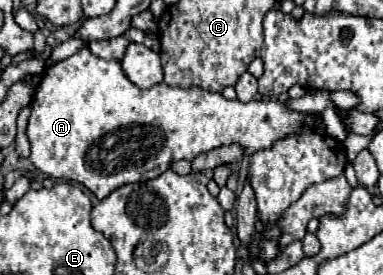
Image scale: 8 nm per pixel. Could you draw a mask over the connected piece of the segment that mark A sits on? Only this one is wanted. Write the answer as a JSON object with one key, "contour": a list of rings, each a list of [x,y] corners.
{"contour":[[[80,49],[76,55],[50,65],[30,103],[30,117],[26,125],[26,137],[30,141],[32,153],[30,161],[38,171],[52,179],[68,179],[90,189],[98,199],[106,199],[112,191],[122,185],[148,181],[170,169],[174,161],[192,161],[198,153],[222,145],[240,145],[244,157],[256,151],[270,149],[278,139],[290,135],[302,135],[304,131],[324,133],[322,125],[306,125],[306,117],[322,119],[318,113],[302,113],[290,109],[284,101],[250,101],[240,103],[238,99],[224,99],[220,93],[212,93],[200,87],[170,87],[158,83],[150,89],[140,89],[124,75],[120,61],[106,61],[90,53],[90,49]]]}

